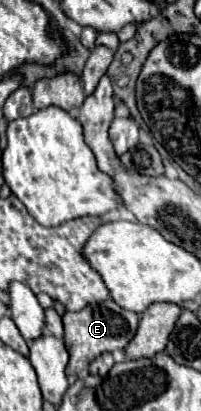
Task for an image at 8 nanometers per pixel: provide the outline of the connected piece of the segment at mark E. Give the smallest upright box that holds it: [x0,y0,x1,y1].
[62,298,138,374]

